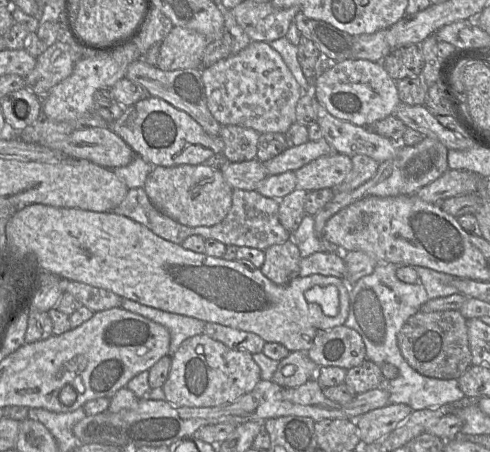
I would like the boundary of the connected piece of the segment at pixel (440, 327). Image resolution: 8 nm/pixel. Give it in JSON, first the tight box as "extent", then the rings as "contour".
{"extent":[397,310,472,379],"contour":[[[458,310],[417,311],[397,334],[403,358],[418,373],[437,379],[458,379],[472,365],[469,337],[464,318]]]}

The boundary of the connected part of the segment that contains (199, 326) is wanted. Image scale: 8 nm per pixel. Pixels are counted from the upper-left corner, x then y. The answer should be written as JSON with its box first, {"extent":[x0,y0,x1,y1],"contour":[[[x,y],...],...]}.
{"extent":[120,298,206,356],"contour":[[[122,298],[120,307],[163,325],[170,333],[169,356],[173,356],[182,342],[203,333],[206,322],[196,318],[166,312]]]}

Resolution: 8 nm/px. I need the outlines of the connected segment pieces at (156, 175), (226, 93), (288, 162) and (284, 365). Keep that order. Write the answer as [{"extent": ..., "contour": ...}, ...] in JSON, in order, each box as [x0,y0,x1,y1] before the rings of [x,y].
[{"extent":[144,164,233,227],"contour":[[[205,164],[154,166],[146,178],[144,189],[160,212],[189,227],[208,227],[220,223],[232,205],[233,189],[224,180],[221,170]]]},{"extent":[201,41,303,134],"contour":[[[251,41],[239,53],[201,68],[207,107],[223,125],[252,128],[259,134],[285,134],[296,122],[296,106],[303,90],[281,55],[267,42]]]},{"extent":[264,138,333,176],"contour":[[[324,138],[308,141],[304,144],[288,147],[271,160],[264,162],[268,176],[288,171],[296,171],[309,162],[333,153],[333,149]]]},{"extent":[272,352,319,388],"contour":[[[291,352],[279,361],[272,377],[272,382],[287,388],[295,388],[310,379],[316,379],[319,367],[309,358],[306,352]]]}]

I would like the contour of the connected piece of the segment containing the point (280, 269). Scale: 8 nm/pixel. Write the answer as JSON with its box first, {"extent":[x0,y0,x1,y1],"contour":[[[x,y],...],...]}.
{"extent":[261,237,301,285],"contour":[[[292,237],[284,243],[275,244],[265,251],[261,272],[277,285],[286,285],[299,276],[301,255]]]}

